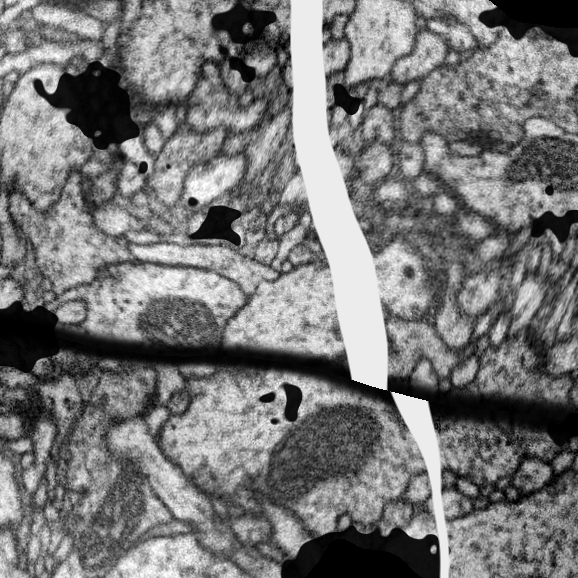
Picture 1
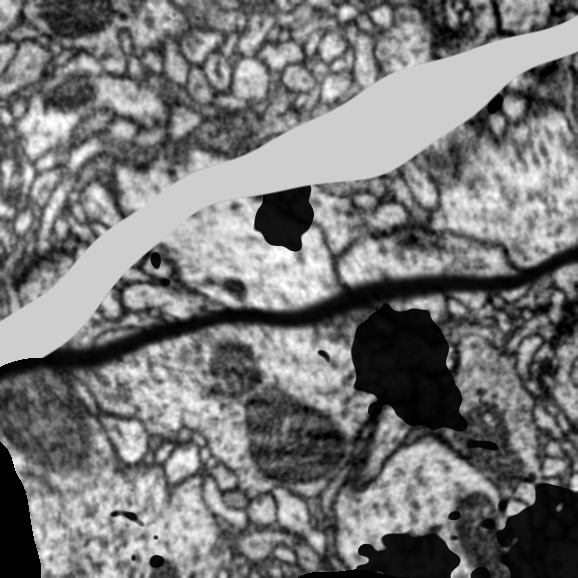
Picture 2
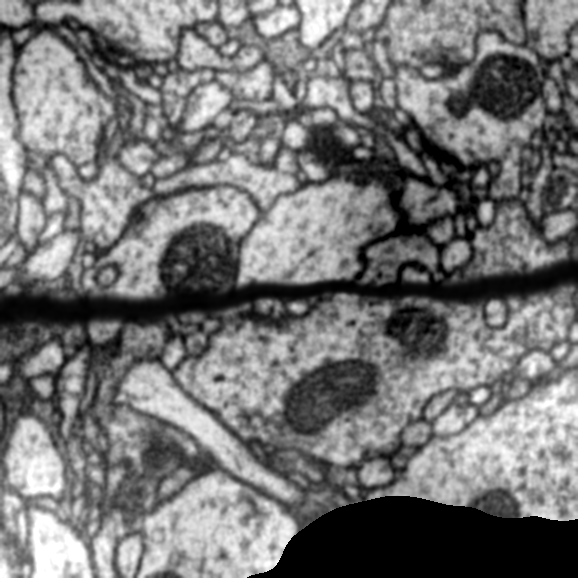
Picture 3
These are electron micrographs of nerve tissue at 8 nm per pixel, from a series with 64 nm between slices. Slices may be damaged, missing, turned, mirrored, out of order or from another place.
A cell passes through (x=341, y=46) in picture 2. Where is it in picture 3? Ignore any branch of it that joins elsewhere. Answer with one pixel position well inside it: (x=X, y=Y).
(x=206, y=101)

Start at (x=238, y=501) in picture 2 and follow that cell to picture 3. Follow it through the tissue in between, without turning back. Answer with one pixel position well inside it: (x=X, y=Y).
(x=418, y=434)

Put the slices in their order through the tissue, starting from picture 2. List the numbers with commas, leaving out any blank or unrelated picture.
2, 1, 3

